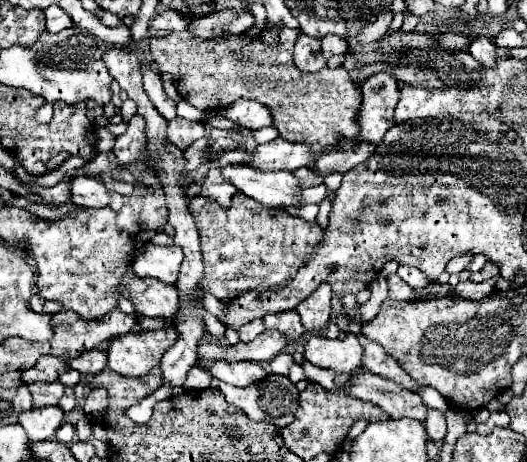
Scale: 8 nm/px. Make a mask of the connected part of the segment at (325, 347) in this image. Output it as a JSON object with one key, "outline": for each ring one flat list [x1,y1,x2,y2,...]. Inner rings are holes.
{"outline":[[346,334,344,340,328,340,324,336,312,336,304,344,304,358,318,366,334,372,352,372,360,366,362,346,354,334]]}

